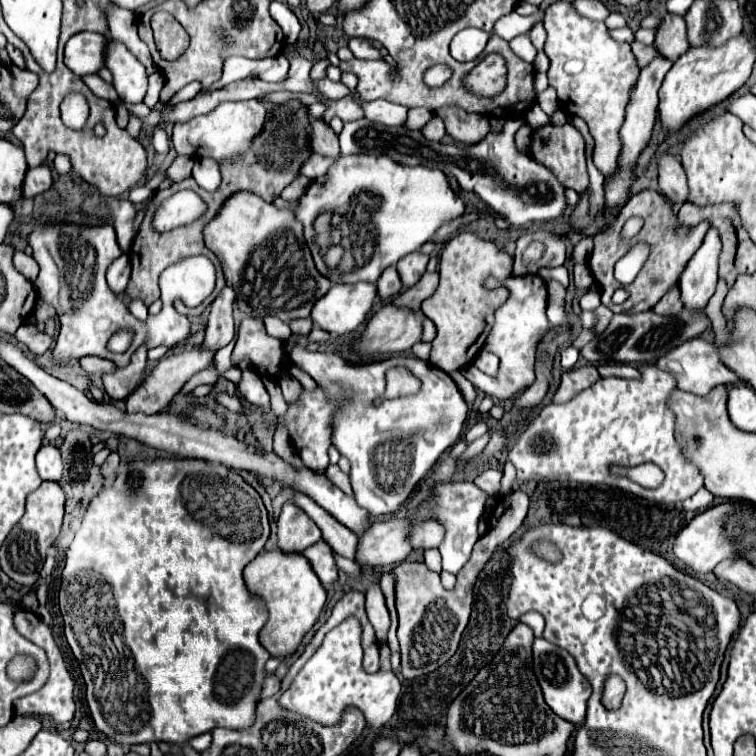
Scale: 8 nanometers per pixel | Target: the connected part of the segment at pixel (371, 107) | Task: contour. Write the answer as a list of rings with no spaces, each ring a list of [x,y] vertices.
[[[354,94],[356,100],[364,106],[364,114],[380,124],[390,124],[390,126],[400,126],[406,120],[406,112],[408,108],[400,106],[400,104],[392,104],[386,100],[374,100],[374,102],[362,102],[358,98],[358,94]]]

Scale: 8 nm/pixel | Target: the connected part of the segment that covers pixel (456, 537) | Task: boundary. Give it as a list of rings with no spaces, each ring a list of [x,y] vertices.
[[[450,482],[450,484],[442,484],[436,486],[430,494],[428,494],[428,502],[432,502],[432,510],[434,510],[434,518],[438,522],[444,522],[444,526],[448,526],[448,538],[444,538],[444,542],[440,544],[440,554],[442,554],[442,568],[446,572],[458,574],[462,570],[462,566],[470,560],[472,548],[476,544],[476,540],[480,538],[478,534],[478,522],[480,516],[484,512],[484,504],[488,500],[488,492],[480,490],[474,482]]]

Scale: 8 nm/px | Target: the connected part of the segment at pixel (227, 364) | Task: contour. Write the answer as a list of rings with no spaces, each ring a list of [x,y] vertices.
[[[237,336],[225,347],[219,349],[214,355],[213,362],[219,376],[232,367],[231,355],[234,349]]]

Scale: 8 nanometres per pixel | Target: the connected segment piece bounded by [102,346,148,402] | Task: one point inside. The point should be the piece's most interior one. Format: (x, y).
(124, 381)

